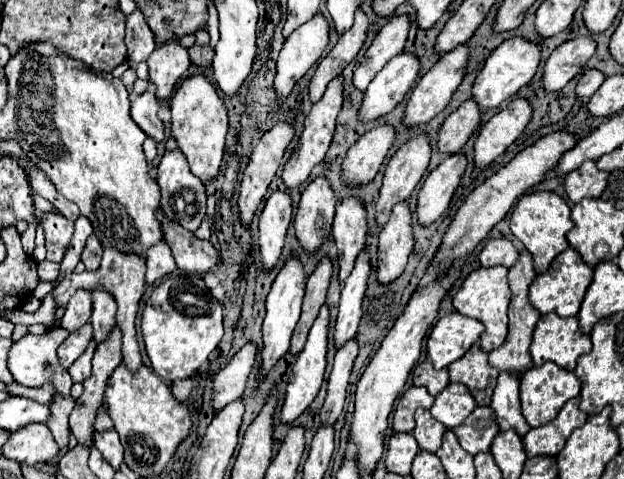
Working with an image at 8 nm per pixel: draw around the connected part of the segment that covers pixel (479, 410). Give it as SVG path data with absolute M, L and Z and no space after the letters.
M477 406L463 424L453 428L459 444L469 454L489 452L491 442L495 434L499 432L499 426L495 422L495 412L489 406Z

